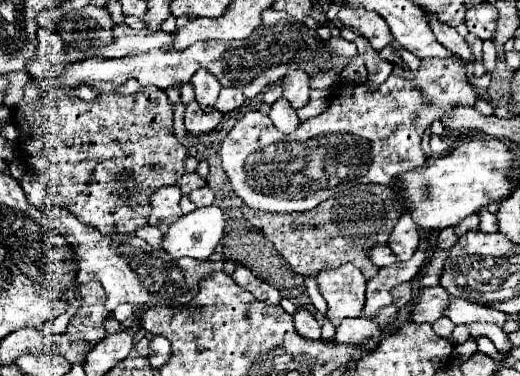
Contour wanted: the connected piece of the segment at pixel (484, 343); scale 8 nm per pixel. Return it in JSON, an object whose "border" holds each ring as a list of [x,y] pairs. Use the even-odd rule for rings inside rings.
{"border":[[[477,336],[477,338],[473,338],[473,340],[477,342],[477,350],[479,350],[479,352],[485,352],[485,354],[489,354],[489,356],[495,358],[495,360],[503,360],[503,354],[497,352],[497,348],[493,346],[493,342],[491,342],[489,338],[485,338],[485,336]]]}

